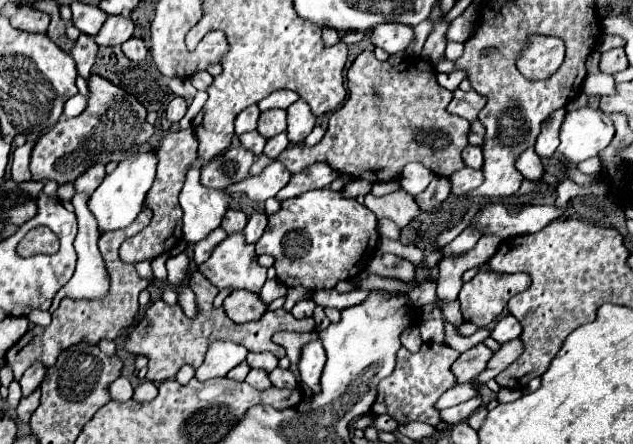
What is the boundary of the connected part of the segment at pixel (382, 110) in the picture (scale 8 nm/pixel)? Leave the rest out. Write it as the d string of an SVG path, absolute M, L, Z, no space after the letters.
M363 50L347 70L347 102L329 118L323 140L315 146L287 146L277 158L291 174L315 162L327 162L333 170L343 170L353 178L381 182L397 178L405 164L421 162L437 176L449 176L465 166L461 152L467 148L469 122L451 116L447 106L453 92L439 86L435 66L419 56L409 56L391 66L379 62L371 50Z

